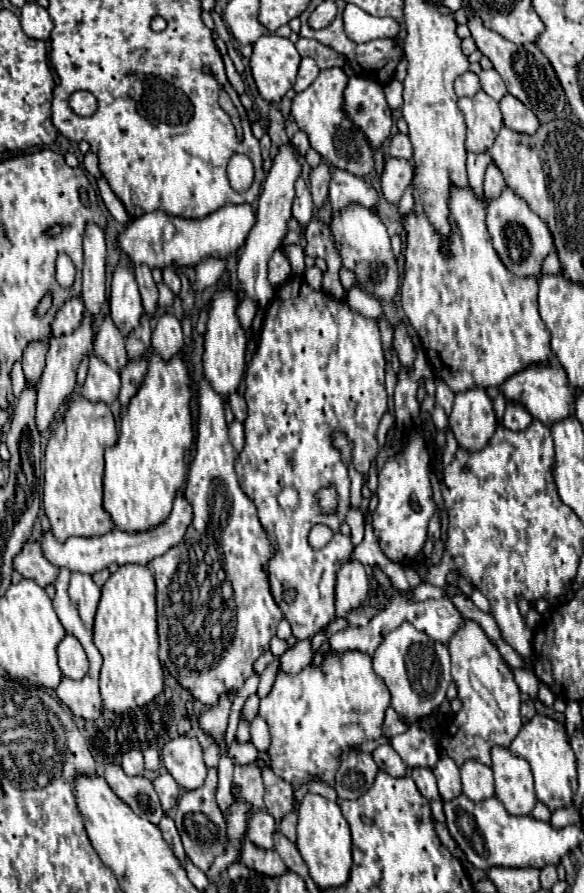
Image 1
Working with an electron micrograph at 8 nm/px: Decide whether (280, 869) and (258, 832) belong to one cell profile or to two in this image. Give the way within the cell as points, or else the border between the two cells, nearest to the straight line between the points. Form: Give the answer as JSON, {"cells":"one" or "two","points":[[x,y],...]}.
{"cells":"two","points":[[245,839],[249,839],[254,845],[256,845],[256,847],[259,847],[260,849],[268,850],[274,848]]}

